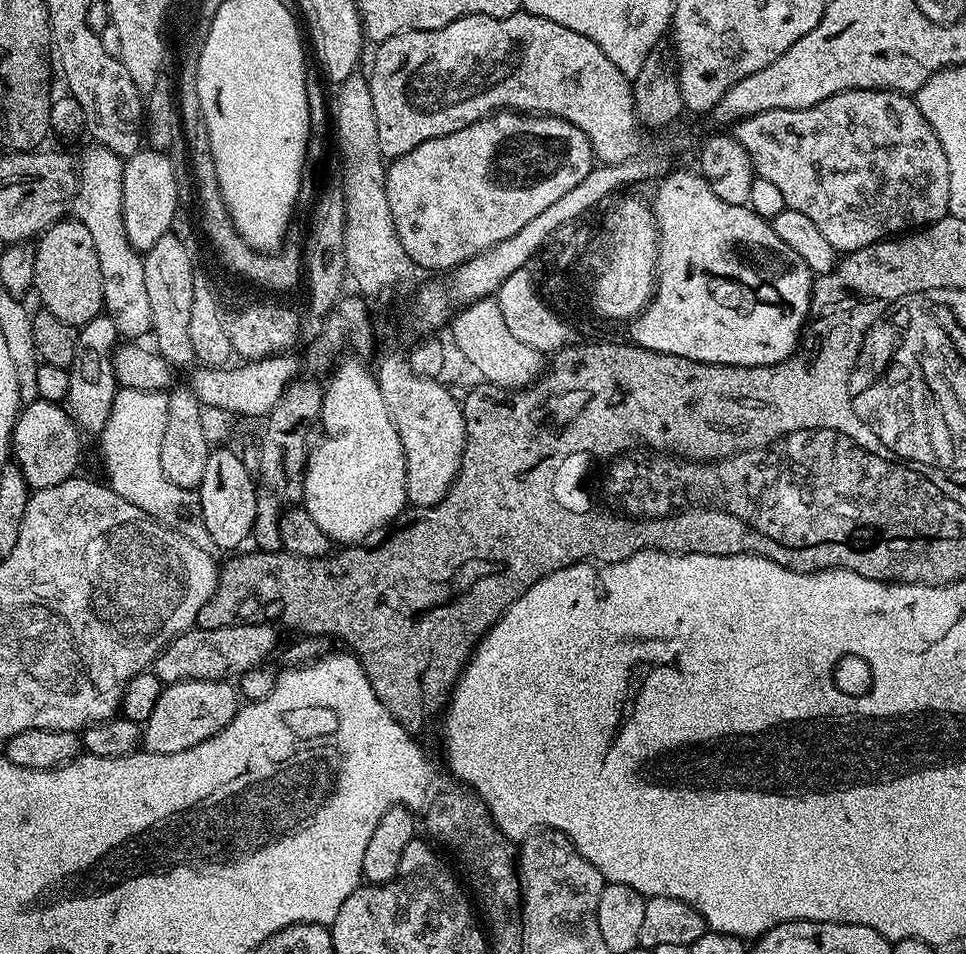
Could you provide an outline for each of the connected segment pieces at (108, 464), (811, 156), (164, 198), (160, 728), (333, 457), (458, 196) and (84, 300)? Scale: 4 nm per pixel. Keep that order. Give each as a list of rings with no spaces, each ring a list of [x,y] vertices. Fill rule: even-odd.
[[[117,387],[114,406],[110,410],[110,418],[106,422],[103,432],[99,433],[100,452],[104,455],[104,472],[106,483],[126,502],[138,506],[145,514],[157,520],[160,524],[167,524],[169,528],[175,528],[186,538],[200,542],[206,537],[206,526],[202,522],[202,514],[196,510],[200,507],[200,497],[196,494],[186,494],[186,492],[167,480],[163,473],[161,463],[162,438],[165,437],[167,420],[167,400],[168,397],[163,391],[147,392],[146,390],[134,390],[133,388]],[[192,508],[189,516],[184,516],[184,511]]]
[[[855,88],[849,92],[834,94],[809,108],[766,110],[762,114],[747,116],[745,120],[736,121],[734,137],[749,155],[755,175],[766,178],[766,182],[774,182],[774,186],[778,186],[778,191],[782,193],[785,208],[793,208],[806,214],[806,218],[810,218],[810,222],[814,222],[814,226],[818,226],[822,238],[826,238],[826,242],[830,242],[830,246],[837,253],[863,253],[871,244],[879,244],[881,240],[891,237],[893,234],[900,234],[896,232],[904,232],[907,228],[921,227],[920,229],[923,229],[925,226],[931,226],[934,222],[938,222],[943,216],[949,215],[950,165],[947,162],[942,143],[938,140],[938,135],[927,124],[926,118],[922,116],[922,112],[911,95],[890,91],[883,92],[877,88],[874,90]]]
[[[145,147],[124,160],[124,181],[122,182],[122,218],[126,238],[137,252],[144,254],[154,246],[158,238],[170,232],[172,220],[178,213],[178,186],[175,182],[174,160],[167,151],[156,151]]]
[[[183,680],[169,684],[158,698],[150,718],[142,725],[142,744],[149,752],[181,752],[220,733],[236,716],[240,701],[227,680]]]
[[[352,358],[356,360],[344,360],[336,368],[336,373],[332,376],[332,381],[326,384],[324,388],[324,401],[322,402],[322,410],[320,411],[320,420],[344,420],[344,425],[341,426],[340,432],[336,432],[333,436],[328,436],[320,445],[311,449],[308,458],[308,467],[304,469],[304,491],[302,493],[302,507],[310,514],[310,518],[314,518],[314,522],[318,522],[318,530],[322,530],[328,535],[329,540],[340,546],[352,546],[357,542],[364,542],[371,532],[379,530],[383,524],[388,524],[403,508],[408,504],[408,495],[406,494],[406,462],[404,461],[404,451],[402,450],[402,442],[396,433],[394,422],[390,418],[390,414],[386,410],[386,402],[380,393],[380,387],[376,381],[373,369],[367,368],[363,364],[363,359]]]
[[[501,110],[477,124],[454,130],[454,134],[430,138],[422,146],[395,157],[384,174],[386,202],[390,202],[394,230],[398,230],[398,238],[417,269],[451,270],[463,260],[510,238],[510,234],[518,234],[530,218],[542,214],[546,206],[578,186],[592,167],[590,138],[578,126],[557,116]]]
[[[65,218],[51,224],[35,241],[34,255],[34,292],[40,295],[47,312],[62,318],[62,322],[83,326],[105,311],[102,266],[98,266],[94,234],[80,220]]]

